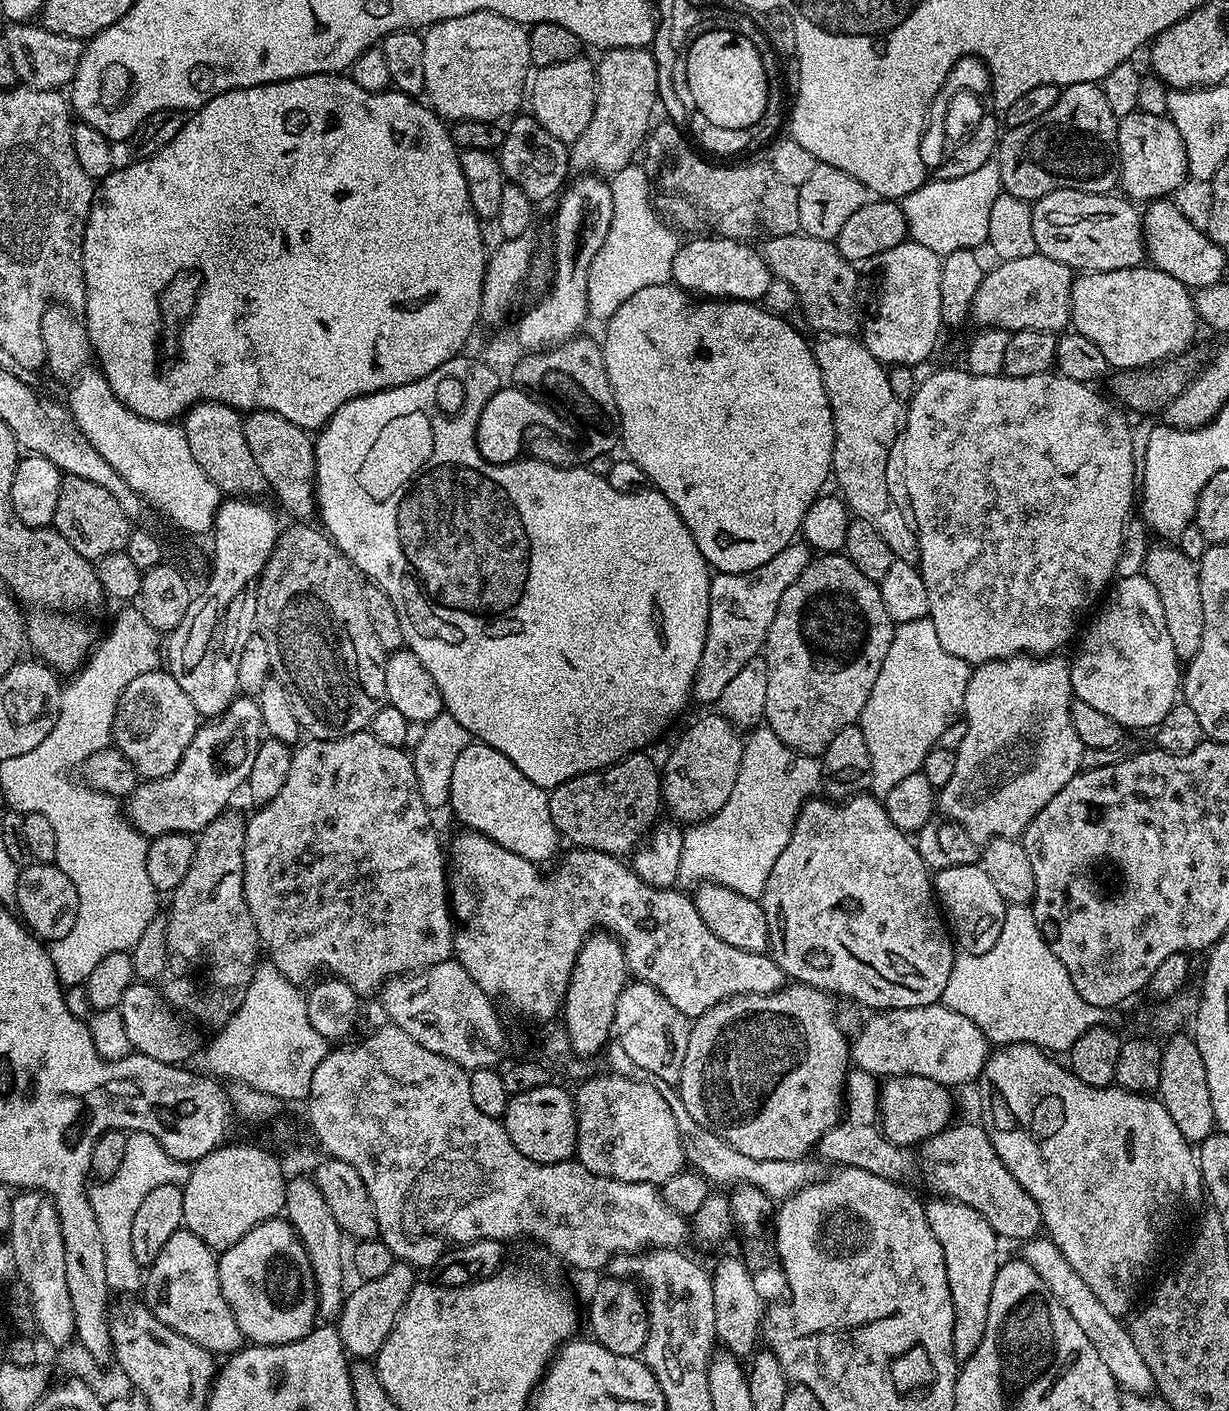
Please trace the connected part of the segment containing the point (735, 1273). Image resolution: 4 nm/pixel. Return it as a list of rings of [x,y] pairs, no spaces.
[[[720,1260],[710,1272],[714,1286],[714,1326],[716,1339],[735,1356],[748,1358],[757,1351],[762,1336],[762,1321],[766,1311],[765,1300],[754,1290],[753,1279],[745,1261]]]

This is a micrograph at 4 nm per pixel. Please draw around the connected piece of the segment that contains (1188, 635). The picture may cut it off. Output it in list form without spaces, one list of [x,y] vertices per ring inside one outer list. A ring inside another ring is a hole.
[[[1156,542],[1152,549],[1144,556],[1142,573],[1158,592],[1159,601],[1162,602],[1163,617],[1166,620],[1167,633],[1170,634],[1174,654],[1180,662],[1187,662],[1198,654],[1198,646],[1202,646],[1202,582],[1200,581],[1200,565],[1195,560],[1186,558],[1179,546],[1172,542]]]

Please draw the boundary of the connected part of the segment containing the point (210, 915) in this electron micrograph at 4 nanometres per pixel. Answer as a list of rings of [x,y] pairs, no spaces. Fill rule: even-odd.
[[[225,810],[195,837],[194,862],[190,862],[186,878],[182,878],[182,882],[178,882],[176,889],[171,892],[172,905],[169,906],[168,912],[166,911],[168,925],[162,995],[177,1013],[193,1021],[201,1020],[204,1024],[216,1024],[215,1026],[222,1026],[227,1020],[231,1020],[238,1006],[242,1006],[242,998],[246,998],[250,978],[258,963],[256,955],[259,952],[261,955],[262,952],[260,935],[254,926],[250,906],[246,906],[244,897],[246,820],[243,815],[240,817],[238,813],[232,811]]]

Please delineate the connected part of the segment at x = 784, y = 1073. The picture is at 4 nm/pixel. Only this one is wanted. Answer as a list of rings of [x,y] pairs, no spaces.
[[[789,983],[787,986],[779,988],[777,992],[770,994],[746,994],[745,996],[732,996],[728,1000],[718,1002],[706,1014],[695,1017],[690,1024],[690,1038],[686,1046],[686,1058],[682,1062],[682,1074],[678,1091],[690,1118],[706,1130],[718,1134],[734,1150],[746,1154],[750,1158],[762,1158],[763,1160],[803,1160],[809,1155],[808,1152],[817,1147],[820,1139],[833,1128],[841,1123],[842,1109],[845,1107],[844,1086],[850,1071],[850,1040],[844,1037],[844,1032],[840,1029],[840,1024],[836,1021],[837,1001],[831,995],[822,990],[818,990],[809,984]]]

